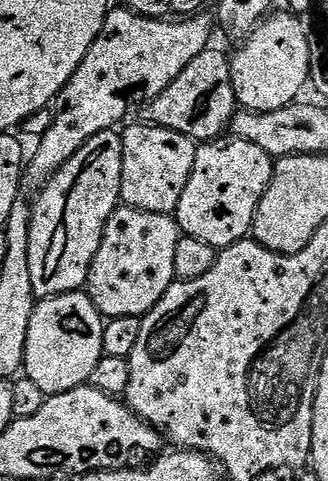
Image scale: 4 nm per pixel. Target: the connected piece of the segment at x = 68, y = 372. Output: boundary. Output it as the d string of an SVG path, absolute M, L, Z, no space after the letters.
M84 292L59 294L53 298L41 298L37 301L34 312L30 316L30 332L26 332L26 352L22 367L23 377L34 380L38 388L46 396L70 392L74 388L85 385L91 379L98 360L104 357L102 348L102 332L105 317L101 314L92 299Z

